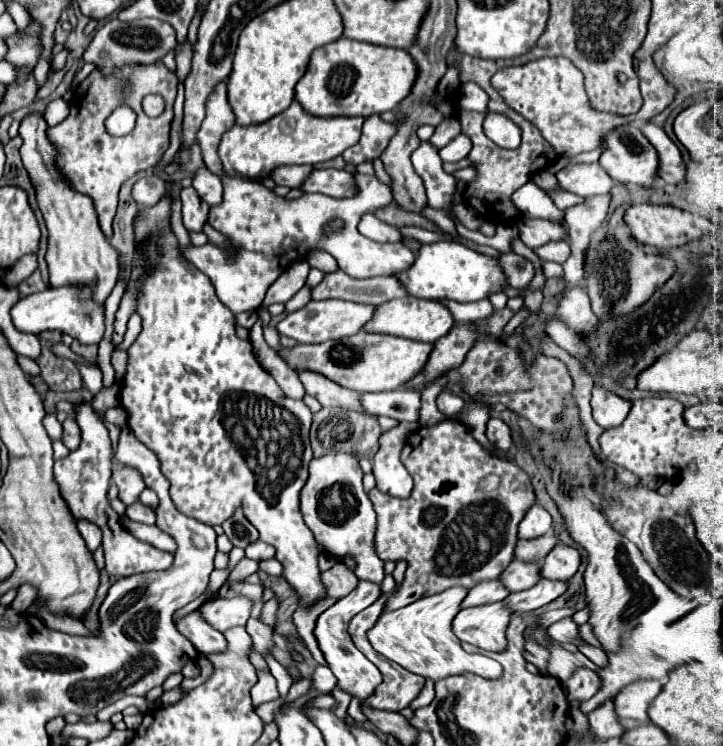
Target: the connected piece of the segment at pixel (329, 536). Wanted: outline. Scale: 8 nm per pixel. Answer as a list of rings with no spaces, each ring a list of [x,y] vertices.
[[[337,452],[337,454],[327,454],[321,458],[313,458],[309,464],[309,480],[305,484],[305,490],[301,490],[301,512],[305,518],[305,524],[311,528],[313,536],[317,542],[321,542],[329,554],[343,558],[345,554],[353,554],[357,558],[357,578],[361,580],[371,580],[381,584],[385,578],[383,572],[383,562],[373,554],[373,534],[375,534],[375,510],[371,506],[371,500],[367,498],[367,492],[363,490],[363,470],[359,468],[359,462],[353,454]]]

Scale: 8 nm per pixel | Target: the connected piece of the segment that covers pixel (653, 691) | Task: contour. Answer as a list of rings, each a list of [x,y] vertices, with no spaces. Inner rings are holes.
[[[641,680],[625,686],[617,696],[615,696],[615,712],[619,718],[633,718],[645,722],[647,710],[651,706],[651,700],[659,694],[661,684],[655,680]]]

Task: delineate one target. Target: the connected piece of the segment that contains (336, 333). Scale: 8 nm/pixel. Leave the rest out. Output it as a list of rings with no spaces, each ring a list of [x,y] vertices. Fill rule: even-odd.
[[[311,300],[305,308],[287,314],[275,328],[281,336],[293,338],[299,344],[319,344],[325,340],[339,340],[351,334],[357,334],[375,314],[373,304],[361,302],[347,302],[347,300]]]

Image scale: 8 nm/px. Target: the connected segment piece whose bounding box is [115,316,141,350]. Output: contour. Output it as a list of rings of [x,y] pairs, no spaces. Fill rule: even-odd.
[[[131,316],[129,326],[127,326],[127,332],[125,332],[125,340],[123,340],[121,346],[116,346],[115,349],[127,350],[135,342],[135,338],[137,338],[139,332],[141,332],[141,318],[139,316]]]

